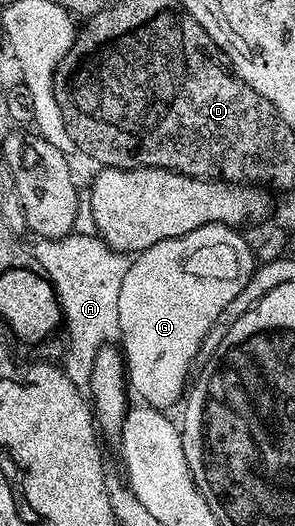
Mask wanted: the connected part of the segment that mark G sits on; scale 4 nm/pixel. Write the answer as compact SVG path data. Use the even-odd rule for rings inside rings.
M213 222L207 226L201 226L196 228L192 232L188 232L184 236L179 238L169 238L168 240L160 240L160 244L152 244L152 248L142 251L131 261L128 272L124 276L124 284L120 284L120 300L118 301L118 333L117 337L122 338L120 341L120 349L124 355L124 369L128 379L128 386L131 391L134 390L139 394L141 401L148 406L156 406L159 408L170 408L174 401L181 399L184 394L184 387L187 385L186 373L190 370L190 365L196 362L198 358L198 349L202 346L204 336L208 336L208 328L212 328L212 324L216 320L216 316L220 315L220 312L237 295L240 290L248 284L248 280L252 277L254 269L256 267L255 254L252 249L251 243L246 243L241 238L239 231L232 226L221 226Z

